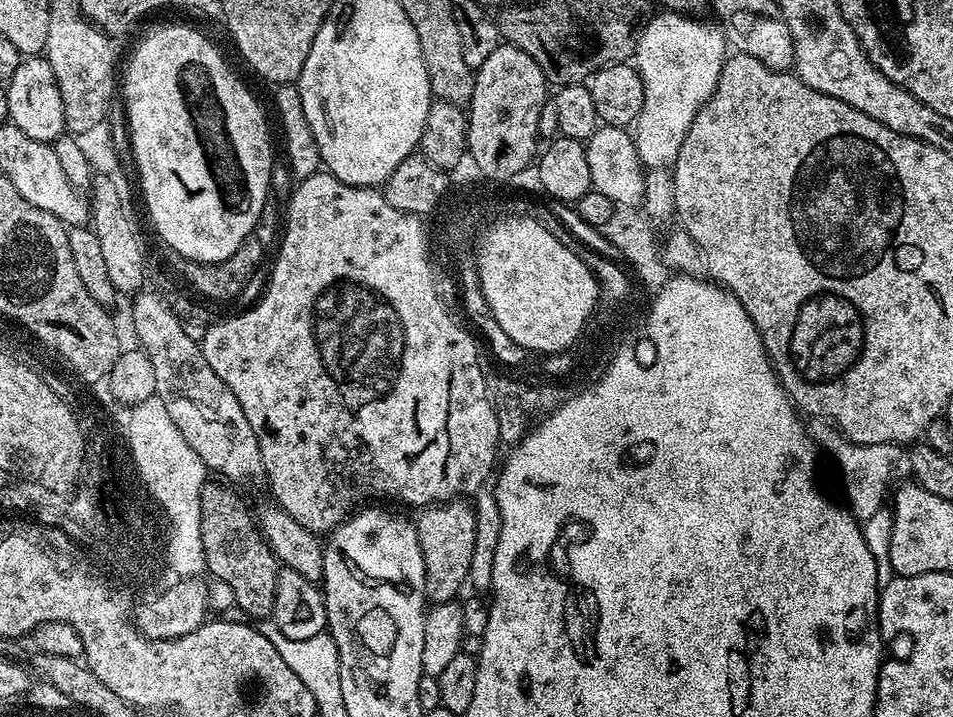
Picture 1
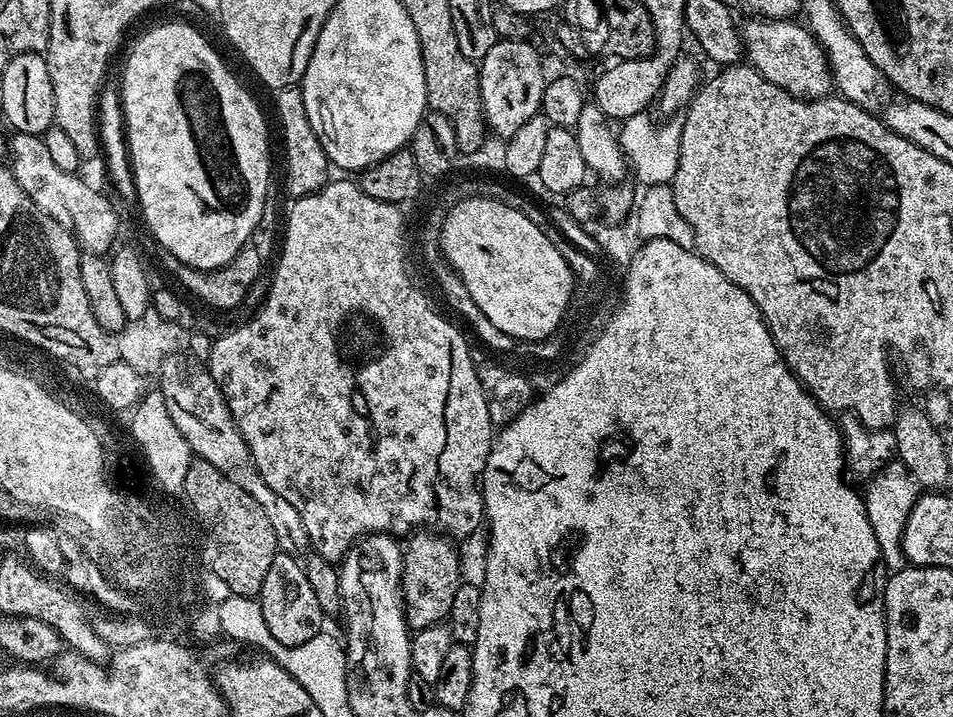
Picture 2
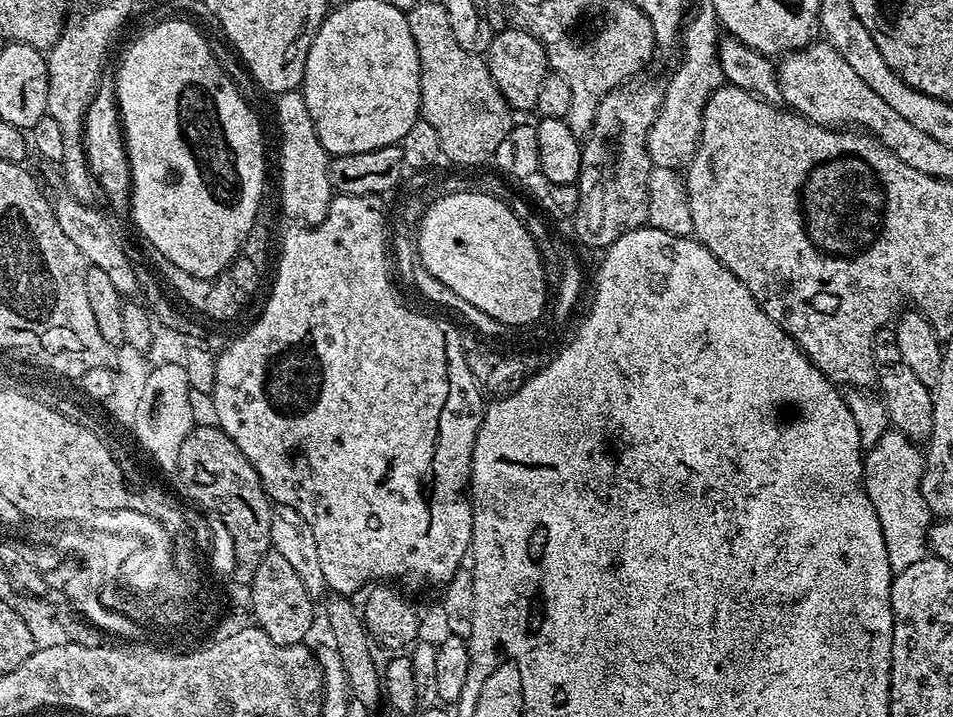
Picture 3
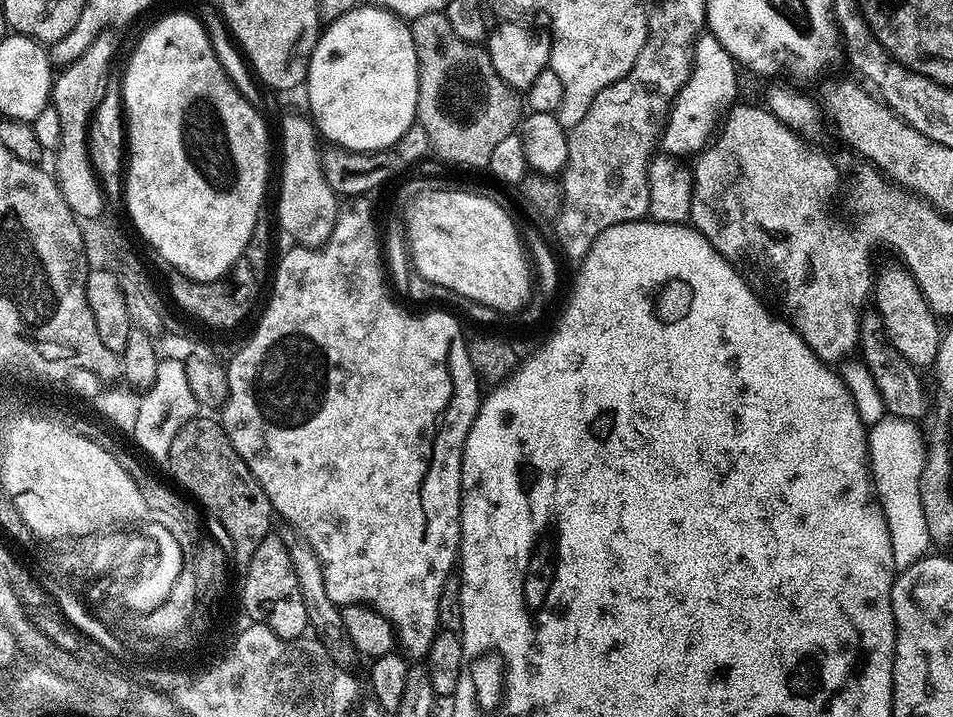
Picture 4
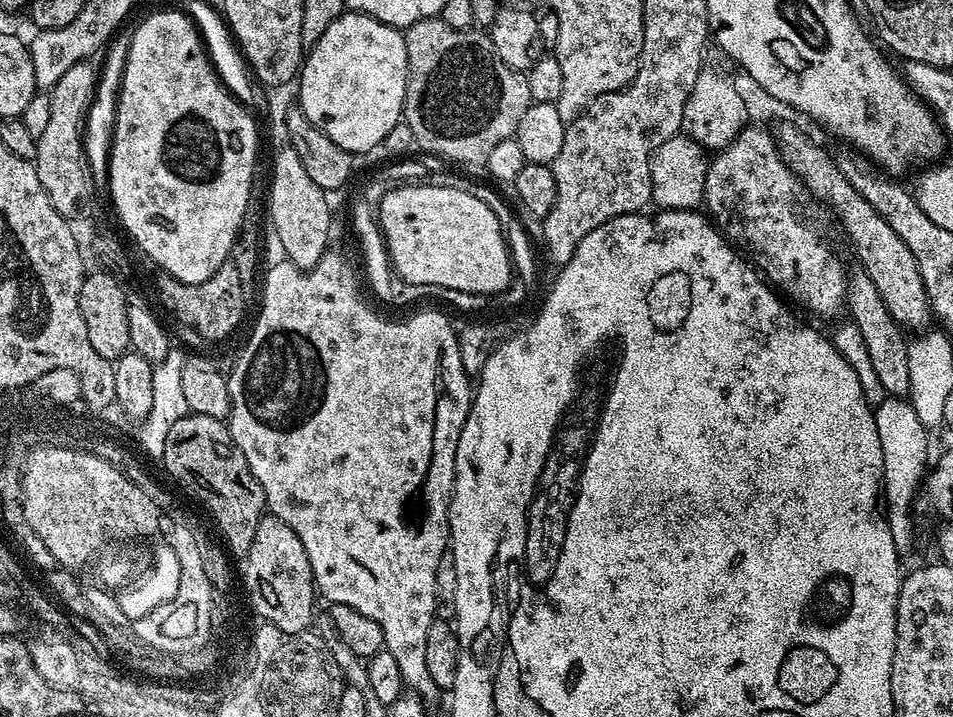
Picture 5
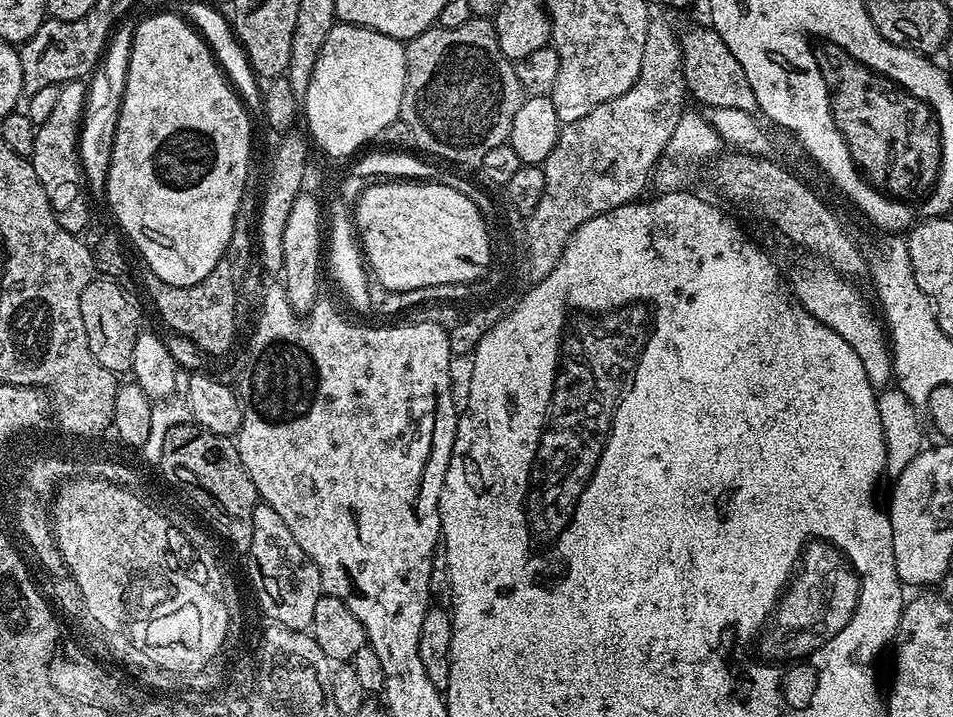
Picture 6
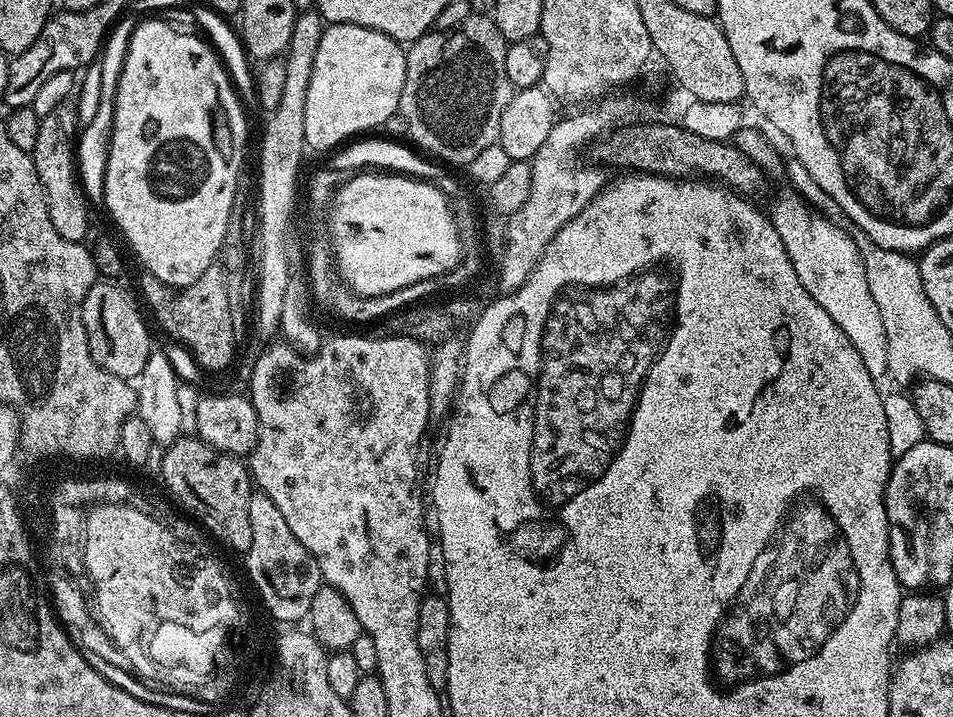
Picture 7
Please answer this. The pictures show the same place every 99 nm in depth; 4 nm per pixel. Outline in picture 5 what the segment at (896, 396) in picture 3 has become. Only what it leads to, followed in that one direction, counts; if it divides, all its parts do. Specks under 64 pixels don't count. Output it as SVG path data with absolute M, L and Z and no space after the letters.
M856 270L856 273L853 271L849 275L846 312L852 315L849 316L851 323L858 326L858 334L862 334L862 342L866 342L866 354L870 354L874 374L878 382L882 382L884 393L888 396L907 397L910 390L909 341L904 340L905 333L883 304L882 295L870 280L870 275L863 270Z

